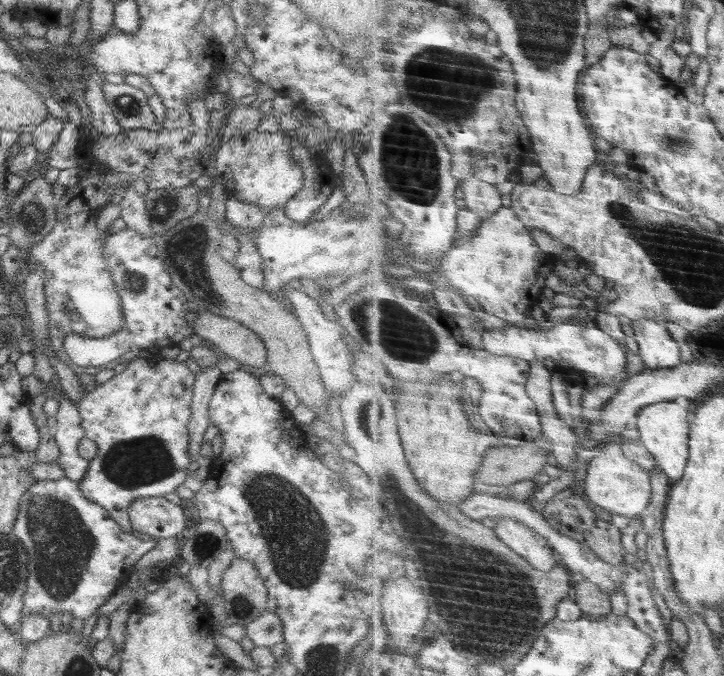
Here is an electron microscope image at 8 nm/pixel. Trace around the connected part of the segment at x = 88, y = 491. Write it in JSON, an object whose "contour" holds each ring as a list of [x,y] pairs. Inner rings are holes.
{"contour":[[[137,358],[127,364],[124,372],[100,385],[88,388],[87,395],[74,402],[82,418],[81,425],[85,438],[98,447],[98,454],[89,460],[89,465],[79,483],[84,498],[99,504],[122,530],[130,533],[131,522],[127,513],[130,503],[147,496],[166,496],[174,492],[186,480],[186,474],[194,467],[190,454],[188,421],[191,415],[192,386],[196,375],[184,362],[174,359],[147,360]]]}

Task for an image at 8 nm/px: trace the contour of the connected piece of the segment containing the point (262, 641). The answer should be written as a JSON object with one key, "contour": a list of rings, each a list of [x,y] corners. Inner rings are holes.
{"contour":[[[268,609],[260,613],[258,618],[243,626],[248,638],[255,646],[274,646],[285,642],[283,637],[283,624],[280,617],[276,616]]]}

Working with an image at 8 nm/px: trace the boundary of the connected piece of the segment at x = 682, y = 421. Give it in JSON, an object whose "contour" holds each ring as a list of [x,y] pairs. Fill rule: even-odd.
{"contour":[[[676,401],[659,402],[645,406],[636,418],[641,433],[640,440],[651,451],[661,468],[673,482],[684,478],[691,460],[691,425],[692,413]]]}

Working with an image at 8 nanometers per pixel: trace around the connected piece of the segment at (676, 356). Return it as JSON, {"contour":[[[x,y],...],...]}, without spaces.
{"contour":[[[642,318],[633,321],[631,326],[635,331],[646,370],[668,370],[683,364],[683,348],[672,338],[664,324]]]}

